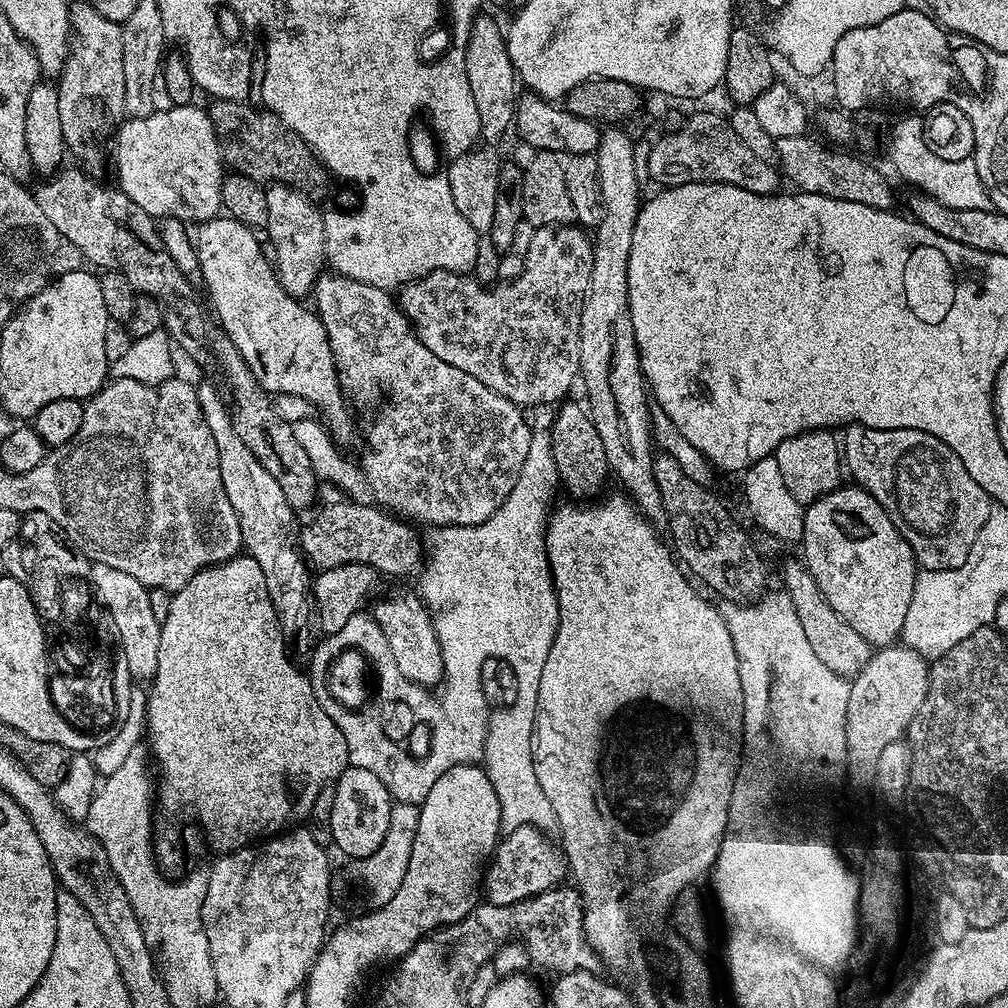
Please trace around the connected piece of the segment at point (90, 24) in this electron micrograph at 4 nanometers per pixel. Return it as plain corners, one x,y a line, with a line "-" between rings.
87,2
73,3
68,9
72,23
72,42
68,61
55,85
62,134
69,153
88,164
100,160
96,143
125,119
124,79
122,78
122,27
117,21
98,14

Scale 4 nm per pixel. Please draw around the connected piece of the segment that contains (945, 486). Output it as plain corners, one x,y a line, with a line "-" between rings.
850,424
843,429
842,460
846,472
853,476
859,487
865,488
880,503
882,510
894,522
898,534
906,538
910,550
916,556
916,563
925,572
930,570
950,570
966,562
970,558
970,550
982,530
986,526
986,518
990,518
990,510
994,502
970,478
966,466
962,466
962,458
929,432
913,428
898,430
874,430
870,426

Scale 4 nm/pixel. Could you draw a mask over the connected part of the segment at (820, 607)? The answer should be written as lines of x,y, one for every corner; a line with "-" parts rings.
803,559
786,561
780,568
780,576
784,579
783,591
788,593
794,610
798,610
798,622
802,622
802,630
806,630
806,638
810,641
814,654
818,654
818,658
822,658
822,662
826,662
826,666
830,666
830,670
834,670
839,676
845,678
857,676
862,666
870,662
874,651
873,645
868,644
866,638
862,638
862,634
854,630
854,626
847,624
832,609
830,602
826,602
814,574
810,574
808,565

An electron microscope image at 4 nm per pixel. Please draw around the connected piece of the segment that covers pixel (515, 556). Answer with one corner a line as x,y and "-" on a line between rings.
529,462
524,465
524,475
518,478
506,502
502,502
502,506
498,506
484,524
433,527
428,540
426,536
426,559
418,572
421,601
428,596
438,596
438,606
446,612
442,618
488,630
492,656
506,661
518,678
518,694
514,703
508,708
495,709
489,715
482,759
490,786
494,786
494,794
498,794
500,826
504,830
523,824
534,824
541,830
548,830
556,824
550,798
546,798
542,786
538,786
534,752
530,747
534,740
530,721
537,710
542,666
546,666
560,621
544,545
544,531
548,529
550,505
553,503
552,484
544,476
535,476
534,464

